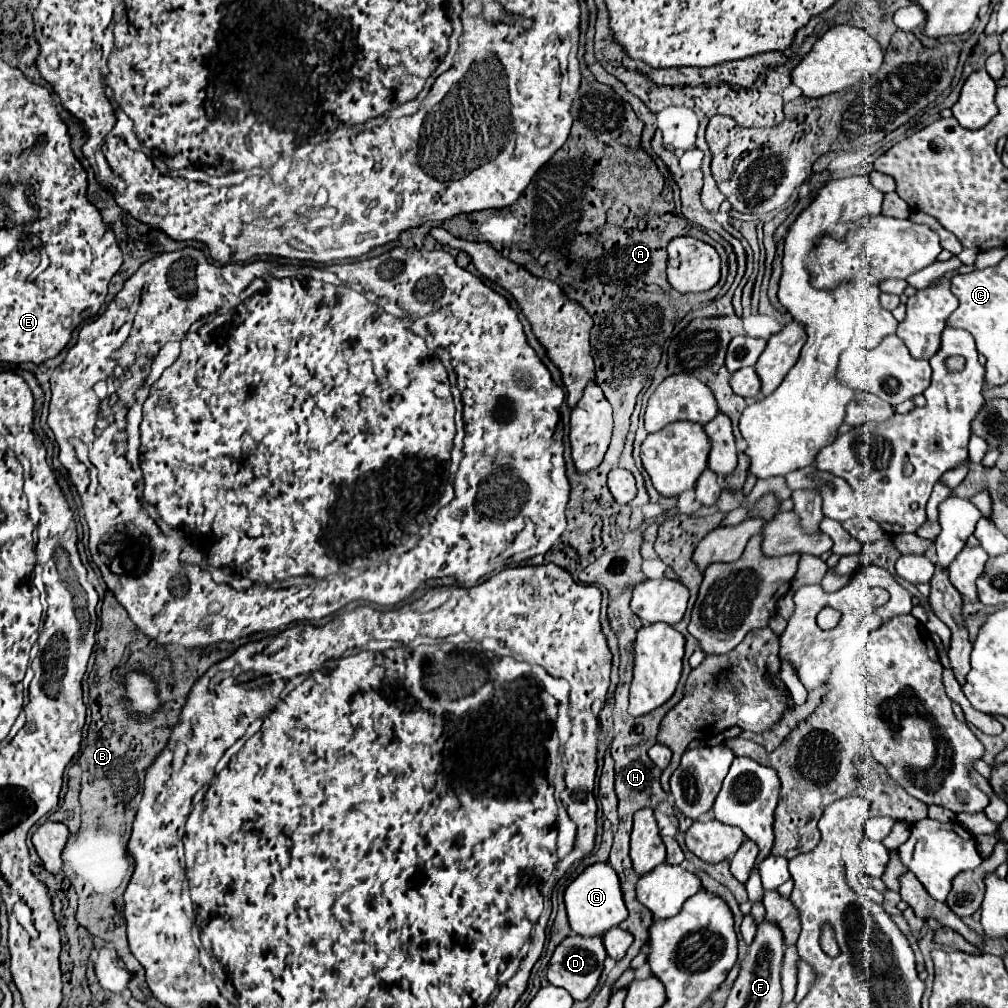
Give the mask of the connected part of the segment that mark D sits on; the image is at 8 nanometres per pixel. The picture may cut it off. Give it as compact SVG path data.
M573 934L573 936L567 936L553 952L551 956L551 962L549 962L549 970L547 970L547 976L549 976L549 982L553 986L559 986L559 988L565 988L573 1000L585 1000L597 986L599 982L599 976L601 976L601 970L603 970L603 960L607 958L607 952L605 952L605 946L603 946L603 940L599 936L579 936L579 934Z

